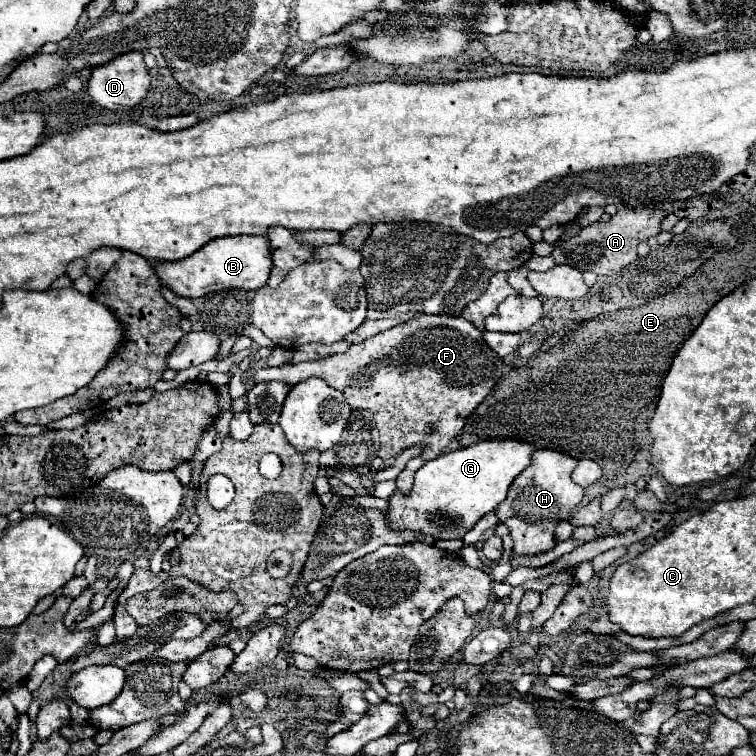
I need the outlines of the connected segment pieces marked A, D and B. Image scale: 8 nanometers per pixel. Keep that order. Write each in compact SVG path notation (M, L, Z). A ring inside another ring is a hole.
M620 208L610 222L596 222L588 228L582 228L580 234L570 238L568 242L554 242L552 244L552 258L556 264L570 264L582 272L592 270L596 274L612 276L618 274L626 264L636 260L636 246L642 240L660 232L660 220L666 214L662 210L644 208L644 210L630 210Z
M134 52L122 54L120 58L112 60L110 64L96 66L92 70L92 76L90 76L90 82L88 82L88 94L92 96L92 100L100 108L106 108L106 110L112 110L112 112L130 110L146 98L146 92L150 88L150 74L148 74L144 60L136 60L136 56L132 56L132 54Z
M226 236L212 240L212 244L204 244L204 248L200 248L200 252L194 252L188 260L176 260L176 264L154 262L154 272L162 280L162 286L170 288L178 296L192 300L228 288L260 290L262 286L266 286L270 266L270 248L264 236Z

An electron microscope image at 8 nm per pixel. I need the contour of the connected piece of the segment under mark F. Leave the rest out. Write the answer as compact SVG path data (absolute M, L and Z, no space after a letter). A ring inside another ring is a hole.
M414 316L412 320L390 328L386 332L380 332L372 336L366 342L350 346L344 354L334 354L324 360L316 362L302 362L302 364L286 364L278 368L262 368L252 372L252 382L288 382L290 386L310 378L318 376L326 380L332 388L342 390L344 398L352 408L366 408L374 412L376 428L380 430L380 452L378 456L386 462L396 458L404 448L414 444L424 444L424 460L436 458L438 452L446 450L450 440L462 430L464 420L476 408L492 390L496 380L504 372L504 362L498 358L482 340L482 332L472 332L474 326L468 320L462 320L460 316Z

